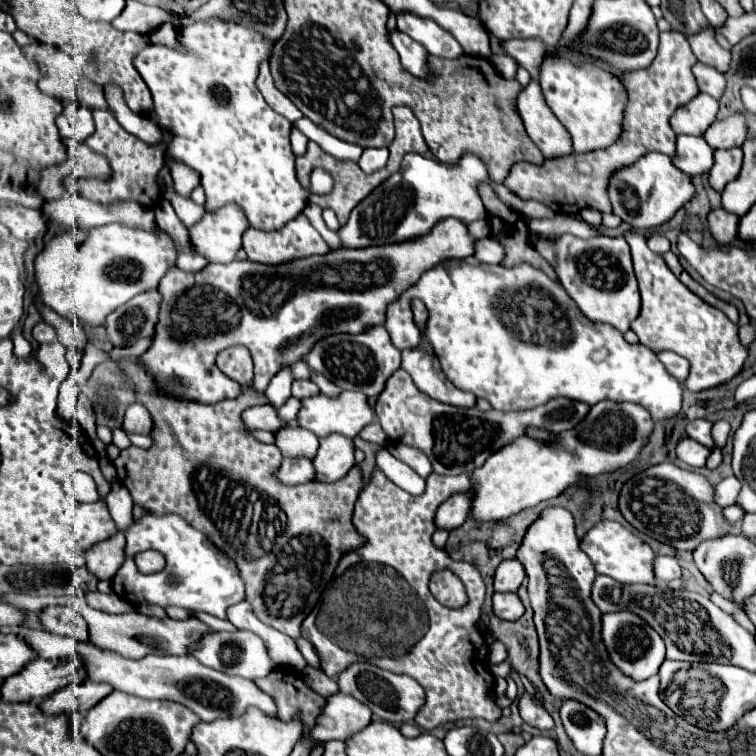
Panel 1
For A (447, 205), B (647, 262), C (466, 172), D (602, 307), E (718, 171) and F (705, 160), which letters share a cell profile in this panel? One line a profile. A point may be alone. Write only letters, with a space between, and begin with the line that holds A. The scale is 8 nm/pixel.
A C
B
D
E
F

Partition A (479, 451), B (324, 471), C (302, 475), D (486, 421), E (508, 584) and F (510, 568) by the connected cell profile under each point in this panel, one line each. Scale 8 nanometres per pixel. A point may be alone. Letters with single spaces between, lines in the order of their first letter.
A D
B
C
E F

